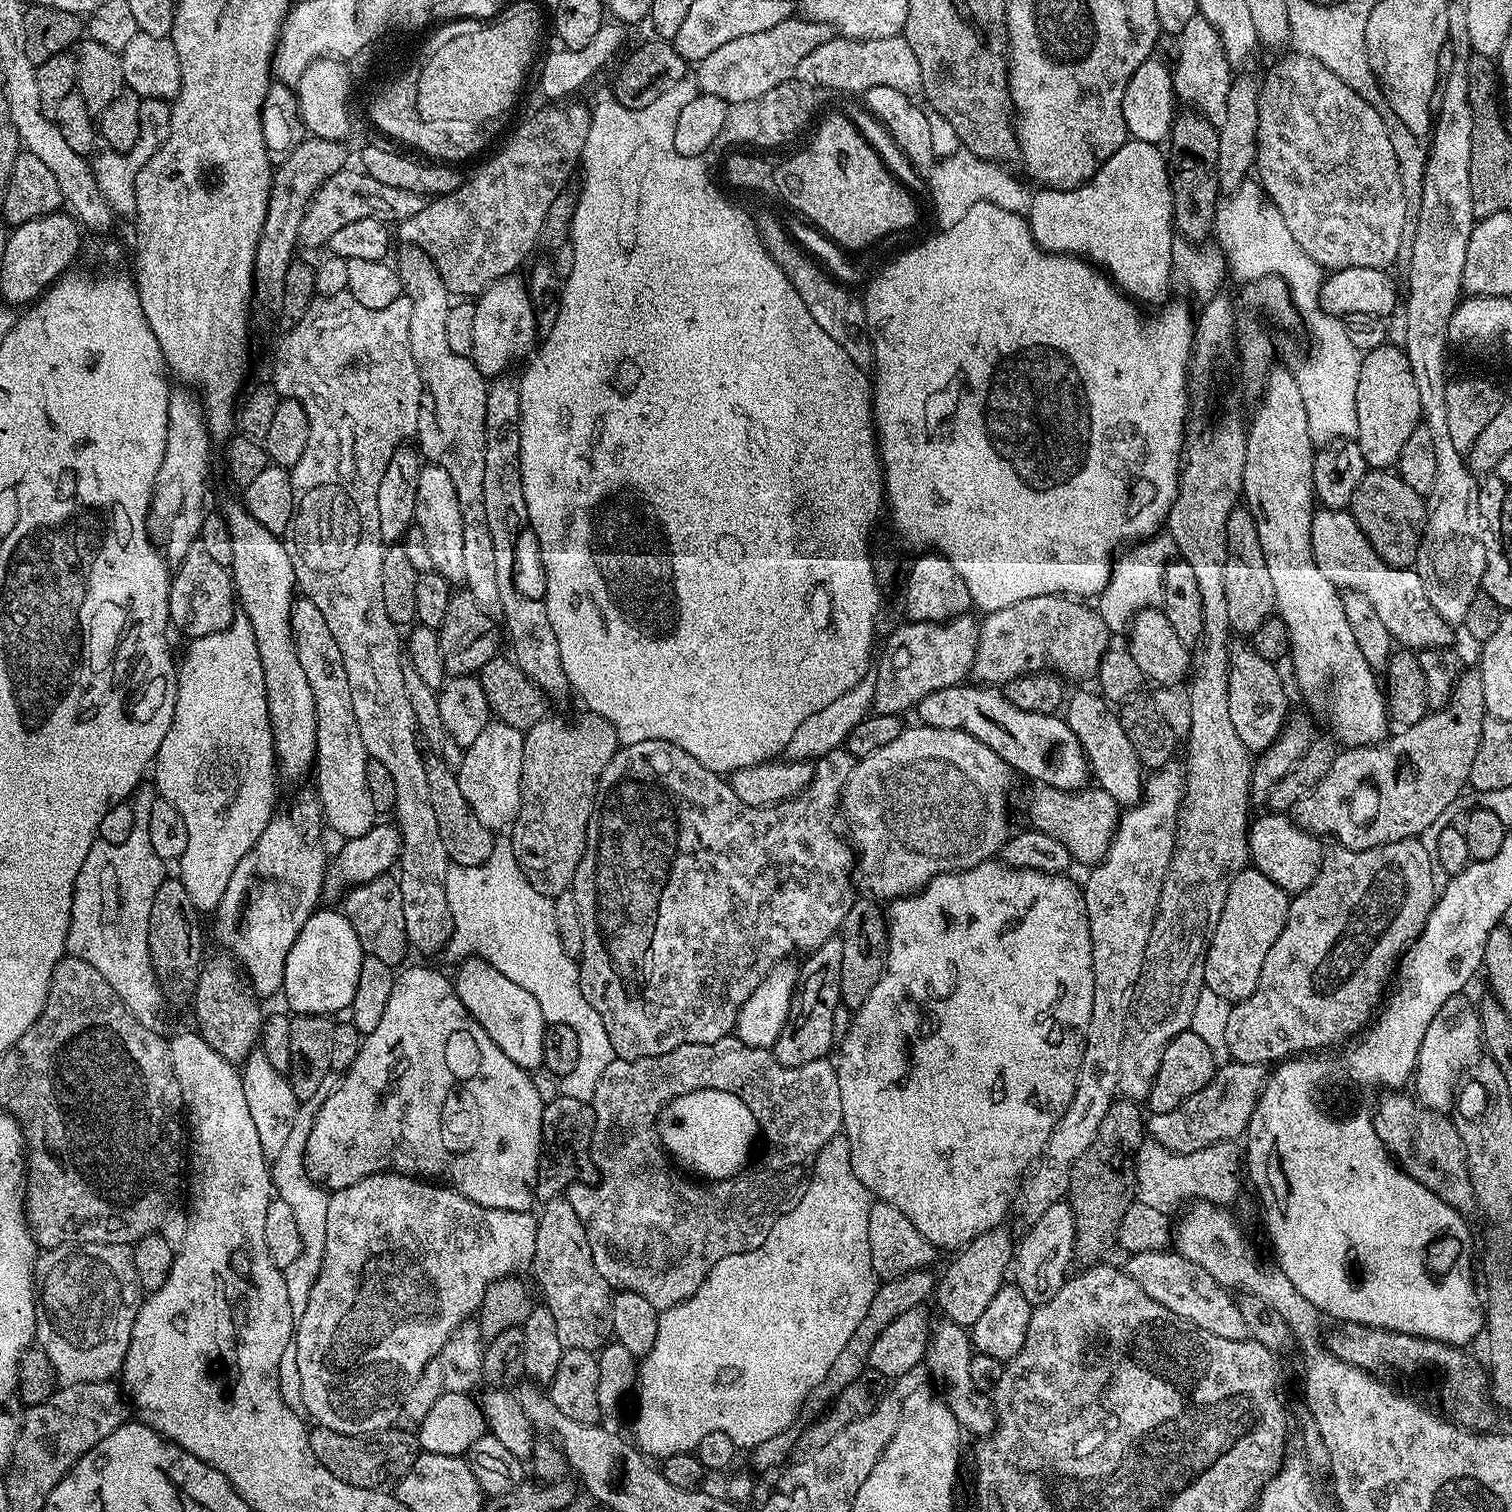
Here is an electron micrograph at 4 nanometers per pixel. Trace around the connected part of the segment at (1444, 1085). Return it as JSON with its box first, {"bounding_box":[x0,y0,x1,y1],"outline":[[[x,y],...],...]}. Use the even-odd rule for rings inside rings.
{"bounding_box":[1414,994,1482,1114],"outline":[[[1461,994],[1450,998],[1434,1014],[1434,1022],[1426,1026],[1426,1038],[1422,1038],[1420,1053],[1416,1056],[1414,1073],[1414,1096],[1423,1107],[1441,1114],[1447,1113],[1452,1104],[1452,1095],[1456,1092],[1456,1083],[1460,1075],[1467,1073],[1481,1059],[1482,1037],[1480,1034],[1479,1011]]]}

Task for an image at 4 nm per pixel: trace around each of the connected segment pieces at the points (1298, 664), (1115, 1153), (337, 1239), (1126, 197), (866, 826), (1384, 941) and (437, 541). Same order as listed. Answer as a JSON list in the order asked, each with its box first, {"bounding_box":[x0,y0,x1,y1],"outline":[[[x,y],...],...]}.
[{"bounding_box":[1243,366,1390,748],"outline":[[[1279,366],[1273,367],[1269,371],[1268,379],[1264,382],[1264,390],[1258,403],[1260,405],[1257,406],[1256,413],[1252,416],[1252,424],[1250,420],[1250,425],[1246,430],[1248,445],[1246,446],[1246,466],[1244,467],[1243,499],[1246,501],[1248,511],[1252,513],[1252,521],[1258,526],[1258,542],[1262,542],[1262,554],[1266,554],[1266,567],[1270,569],[1270,578],[1274,581],[1275,611],[1278,613],[1278,619],[1288,627],[1288,647],[1290,649],[1290,661],[1292,660],[1292,672],[1296,675],[1296,684],[1300,687],[1301,694],[1308,699],[1309,706],[1324,712],[1329,726],[1332,727],[1333,734],[1331,733],[1331,735],[1341,745],[1349,748],[1359,748],[1361,744],[1381,743],[1389,739],[1390,736],[1390,731],[1388,732],[1390,717],[1385,689],[1382,687],[1381,681],[1380,684],[1376,681],[1377,673],[1366,662],[1366,658],[1362,658],[1362,650],[1358,650],[1358,641],[1354,638],[1354,630],[1350,628],[1350,621],[1346,618],[1346,610],[1342,606],[1341,589],[1332,584],[1330,578],[1326,578],[1326,574],[1322,574],[1322,570],[1318,570],[1318,566],[1312,557],[1312,517],[1318,508],[1316,481],[1314,479],[1314,445],[1310,438],[1310,430],[1306,426],[1306,405],[1302,403],[1302,390],[1298,390],[1295,371],[1288,369],[1287,372],[1286,369],[1279,368]]]},{"bounding_box":[1066,1098,1146,1252],"outline":[[[1127,1098],[1112,1101],[1106,1118],[1094,1134],[1094,1142],[1086,1146],[1086,1154],[1074,1162],[1070,1170],[1070,1186],[1066,1200],[1076,1220],[1076,1248],[1089,1248],[1096,1252],[1103,1244],[1112,1244],[1116,1228],[1122,1222],[1122,1214],[1134,1203],[1136,1186],[1136,1150],[1146,1136],[1146,1124],[1140,1120],[1141,1105]]]},{"bounding_box":[294,1172,538,1436],"outline":[[[375,1172],[354,1186],[337,1188],[329,1195],[326,1211],[325,1252],[321,1270],[310,1290],[306,1310],[297,1319],[294,1329],[294,1352],[296,1348],[296,1376],[300,1379],[300,1400],[304,1403],[303,1411],[316,1419],[315,1423],[322,1428],[329,1428],[351,1436],[367,1436],[369,1432],[383,1432],[399,1421],[400,1407],[404,1397],[412,1391],[418,1374],[426,1370],[428,1364],[439,1357],[442,1346],[448,1336],[479,1309],[484,1295],[493,1282],[503,1276],[519,1273],[519,1268],[531,1265],[534,1254],[534,1242],[538,1238],[537,1217],[531,1211],[515,1212],[514,1210],[494,1210],[470,1202],[454,1189],[429,1182],[424,1178],[405,1176],[403,1172]]]},{"bounding_box":[1026,138,1174,306],"outline":[[[1130,138],[1104,163],[1099,172],[1093,174],[1092,179],[1086,181],[1082,186],[1074,190],[1054,190],[1053,188],[1041,187],[1040,192],[1031,193],[1032,201],[1026,213],[1028,225],[1032,227],[1032,237],[1039,248],[1046,252],[1058,252],[1065,256],[1078,256],[1099,266],[1114,281],[1121,293],[1127,294],[1133,301],[1145,300],[1148,304],[1160,306],[1169,299],[1168,287],[1172,284],[1172,268],[1174,272],[1174,260],[1172,264],[1172,236],[1174,237],[1174,225],[1172,222],[1172,177],[1170,175],[1170,164],[1160,153],[1160,144],[1151,144]]]},{"bounding_box":[839,724,1014,902],"outline":[[[925,724],[915,727],[905,727],[904,732],[898,734],[898,738],[894,738],[894,742],[882,746],[882,750],[874,750],[874,754],[859,757],[840,795],[839,811],[842,813],[842,820],[844,816],[845,822],[848,823],[849,837],[847,836],[847,839],[856,855],[854,860],[855,887],[865,897],[876,902],[881,902],[880,900],[884,899],[884,901],[887,901],[889,898],[910,896],[913,892],[925,888],[934,877],[939,876],[942,872],[961,872],[967,868],[978,866],[984,860],[991,860],[999,853],[1000,848],[1007,842],[1010,835],[1008,808],[1004,803],[1007,802],[1008,791],[1012,788],[1012,779],[1014,779],[1012,767],[1004,762],[1002,758],[998,758],[998,754],[994,754],[994,750],[990,750],[990,746],[978,742],[978,738],[974,738],[962,730],[931,728]]]},{"bounding_box":[1226,838,1438,1066],"outline":[[[1420,838],[1399,840],[1393,844],[1383,844],[1377,848],[1362,850],[1361,852],[1343,848],[1338,843],[1333,843],[1331,845],[1332,848],[1330,846],[1324,848],[1324,857],[1320,863],[1318,878],[1314,878],[1314,882],[1306,891],[1297,892],[1291,897],[1288,905],[1286,926],[1282,926],[1282,934],[1278,934],[1278,939],[1274,942],[1274,946],[1270,946],[1270,954],[1266,954],[1266,962],[1262,962],[1262,974],[1258,978],[1258,986],[1254,990],[1254,994],[1250,994],[1250,998],[1238,1000],[1232,1004],[1230,1018],[1226,1021],[1226,1046],[1228,1047],[1227,1055],[1235,1063],[1268,1066],[1273,1062],[1280,1062],[1285,1058],[1307,1053],[1304,1052],[1307,1048],[1324,1048],[1327,1044],[1336,1044],[1339,1040],[1346,1039],[1347,1036],[1354,1035],[1353,1037],[1355,1037],[1373,1019],[1374,1013],[1381,1003],[1382,995],[1380,996],[1380,991],[1383,990],[1384,983],[1388,980],[1388,975],[1390,975],[1390,980],[1398,961],[1403,957],[1406,949],[1415,944],[1416,939],[1420,937],[1420,932],[1426,926],[1426,922],[1432,913],[1432,908],[1436,905],[1438,899],[1434,856],[1430,851],[1429,845],[1427,848],[1423,844],[1424,842]]]},{"bounding_box":[414,463,466,586],"outline":[[[425,463],[421,467],[414,510],[414,524],[422,530],[422,538],[426,538],[434,571],[442,574],[442,578],[446,578],[453,586],[463,585],[466,581],[466,569],[462,555],[462,509],[458,507],[458,493],[454,491],[454,482],[450,482],[450,474],[446,474],[442,466]]]}]

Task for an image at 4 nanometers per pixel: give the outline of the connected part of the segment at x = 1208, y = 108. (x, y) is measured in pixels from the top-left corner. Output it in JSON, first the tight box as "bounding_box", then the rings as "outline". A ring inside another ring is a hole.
{"bounding_box":[1172,14,1234,126],"outline":[[[1201,14],[1190,18],[1189,25],[1180,32],[1178,39],[1180,61],[1172,73],[1175,99],[1180,102],[1185,100],[1189,109],[1219,126],[1226,122],[1226,98],[1234,79],[1234,68],[1224,53],[1223,40],[1218,30]]]}

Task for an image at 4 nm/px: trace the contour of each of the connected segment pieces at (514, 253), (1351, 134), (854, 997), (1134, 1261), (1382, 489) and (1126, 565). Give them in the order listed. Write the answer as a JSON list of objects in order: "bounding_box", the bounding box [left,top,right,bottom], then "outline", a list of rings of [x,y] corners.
[{"bounding_box":[398,102,592,298],"outline":[[[560,102],[560,103],[557,103],[555,106],[548,106],[552,108],[544,108],[541,110],[541,112],[534,113],[533,116],[530,117],[529,120],[526,121],[525,124],[522,125],[521,128],[518,129],[517,132],[514,133],[513,136],[509,138],[508,145],[506,145],[505,148],[502,149],[501,152],[498,153],[497,156],[493,158],[493,160],[486,161],[485,164],[482,165],[481,168],[478,169],[477,172],[473,174],[472,181],[470,181],[469,184],[468,184],[468,181],[461,183],[461,186],[458,190],[454,190],[453,192],[451,192],[450,194],[446,194],[445,196],[438,196],[438,197],[429,199],[427,203],[425,203],[424,208],[422,210],[418,210],[418,214],[414,214],[414,218],[406,218],[405,220],[399,221],[398,228],[400,228],[401,238],[404,239],[403,243],[413,248],[420,249],[421,252],[424,252],[430,257],[430,259],[432,260],[432,265],[435,266],[435,268],[438,270],[438,274],[442,278],[442,282],[444,283],[445,287],[448,288],[449,293],[451,293],[453,297],[456,297],[456,298],[479,297],[480,293],[485,292],[485,290],[487,290],[488,287],[490,287],[494,283],[494,281],[501,280],[503,276],[513,275],[513,273],[517,271],[516,267],[518,267],[519,264],[522,263],[523,260],[526,259],[527,256],[531,254],[532,247],[534,249],[537,247],[537,244],[540,238],[540,231],[542,230],[542,222],[546,222],[546,210],[550,210],[550,202],[554,202],[554,198],[558,198],[558,194],[560,192],[565,191],[565,189],[569,187],[568,179],[571,178],[572,171],[574,171],[575,168],[577,171],[578,165],[581,163],[582,157],[584,155],[584,147],[586,146],[586,134],[590,134],[590,122],[592,121],[592,114],[591,114],[589,105],[586,106],[584,104],[568,104],[568,103],[572,103],[572,102]]]},{"bounding_box":[1254,54,1410,270],"outline":[[[1291,54],[1292,56],[1288,56],[1285,60],[1280,60],[1276,65],[1273,66],[1272,69],[1269,70],[1268,73],[1265,74],[1264,80],[1262,79],[1262,83],[1260,84],[1260,113],[1258,114],[1258,134],[1256,135],[1256,163],[1254,165],[1255,171],[1258,173],[1260,171],[1260,176],[1258,175],[1259,183],[1263,187],[1263,191],[1266,196],[1270,199],[1270,201],[1282,212],[1283,220],[1285,220],[1287,229],[1294,234],[1295,241],[1298,242],[1302,249],[1314,260],[1314,262],[1321,265],[1324,270],[1337,270],[1339,268],[1346,267],[1370,267],[1370,268],[1381,268],[1387,269],[1389,267],[1388,264],[1392,264],[1396,260],[1396,255],[1400,252],[1400,247],[1405,247],[1406,244],[1406,232],[1404,236],[1404,227],[1409,227],[1410,224],[1410,216],[1408,220],[1408,200],[1404,197],[1404,180],[1400,177],[1400,160],[1396,157],[1396,144],[1392,141],[1392,136],[1388,133],[1388,124],[1383,120],[1380,115],[1382,115],[1381,109],[1375,108],[1368,102],[1364,101],[1358,94],[1355,93],[1354,90],[1350,88],[1338,76],[1338,74],[1334,73],[1332,70],[1328,69],[1326,65],[1323,65],[1322,62],[1318,60],[1318,58],[1304,56],[1299,54]]]},{"bounding_box":[840,898,888,1010],"outline":[[[860,898],[853,904],[850,914],[846,914],[842,935],[842,974],[840,975],[840,1003],[851,1010],[861,1008],[878,978],[884,972],[884,962],[888,959],[888,929],[885,917],[871,899]]]},{"bounding_box":[1126,1250,1248,1340],"outline":[[[1175,1250],[1163,1252],[1133,1252],[1127,1257],[1126,1271],[1142,1290],[1154,1302],[1166,1306],[1175,1316],[1189,1320],[1202,1330],[1210,1330],[1210,1334],[1218,1334],[1218,1338],[1234,1338],[1242,1340],[1248,1336],[1246,1322],[1242,1322],[1242,1314],[1238,1310],[1233,1293],[1223,1288],[1214,1278],[1210,1278],[1207,1270],[1202,1270],[1198,1262],[1190,1262],[1190,1258],[1180,1255]]]},{"bounding_box":[1350,470,1428,568],"outline":[[[1369,470],[1352,495],[1350,505],[1352,517],[1368,536],[1372,549],[1395,568],[1415,565],[1424,527],[1428,525],[1428,510],[1425,497],[1410,490],[1404,479],[1392,470]]]},{"bounding_box":[1098,530,1176,633],"outline":[[[1161,530],[1115,557],[1110,578],[1098,597],[1098,611],[1102,622],[1106,622],[1109,633],[1127,633],[1136,613],[1143,608],[1154,608],[1160,604],[1164,567],[1176,555],[1174,538],[1167,530]]]}]

